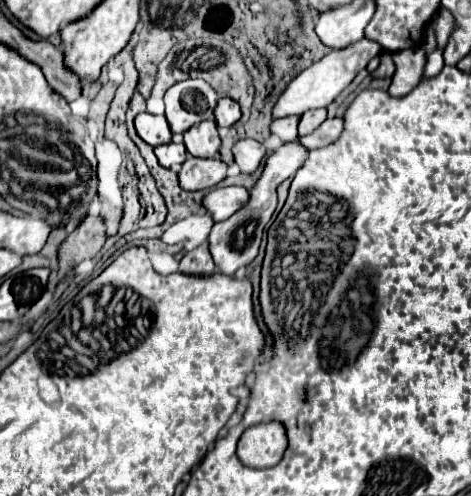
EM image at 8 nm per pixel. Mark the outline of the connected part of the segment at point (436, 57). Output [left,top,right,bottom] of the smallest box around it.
[423,48,445,78]

